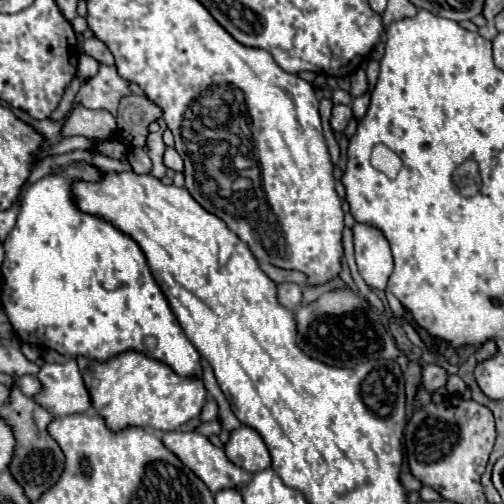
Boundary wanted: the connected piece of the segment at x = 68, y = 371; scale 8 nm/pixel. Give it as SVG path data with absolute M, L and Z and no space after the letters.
M72 358L64 364L44 364L38 380L42 390L32 398L52 414L70 416L90 410L90 394Z

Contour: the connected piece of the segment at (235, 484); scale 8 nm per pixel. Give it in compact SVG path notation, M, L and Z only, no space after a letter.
M174 430L174 432L166 432L162 442L166 444L168 450L172 450L206 486L212 494L220 492L220 488L240 488L240 492L244 490L244 484L248 484L248 480L252 480L252 476L248 472L244 472L242 468L234 466L224 450L216 448L210 444L210 440L198 432L180 432L180 430Z

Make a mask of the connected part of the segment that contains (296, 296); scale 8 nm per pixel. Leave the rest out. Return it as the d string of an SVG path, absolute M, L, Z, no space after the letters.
M278 284L278 296L280 296L280 304L284 304L284 308L296 310L300 306L302 288L298 284Z

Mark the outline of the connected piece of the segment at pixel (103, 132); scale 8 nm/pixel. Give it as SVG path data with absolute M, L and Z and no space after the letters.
M80 106L74 108L74 112L68 118L62 134L64 136L76 136L84 134L88 138L106 140L116 134L116 120L108 112L96 112L96 110L82 110Z

